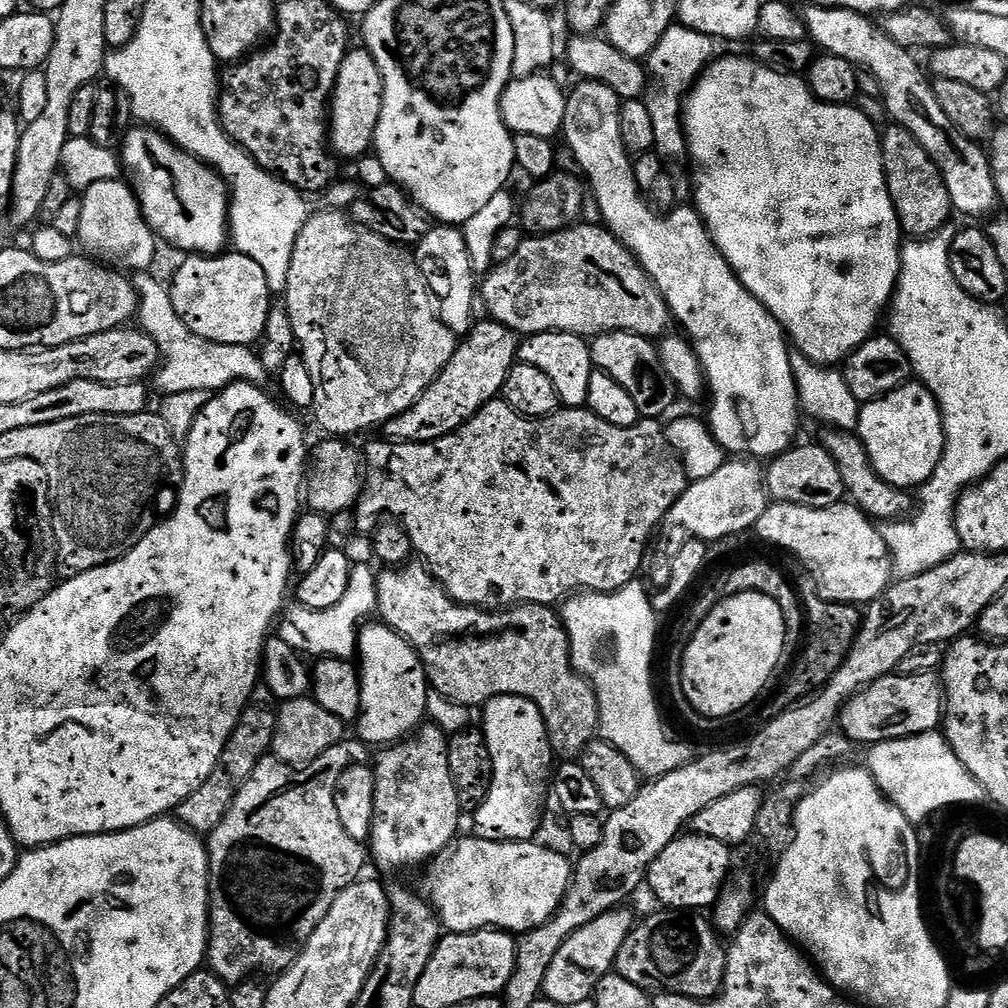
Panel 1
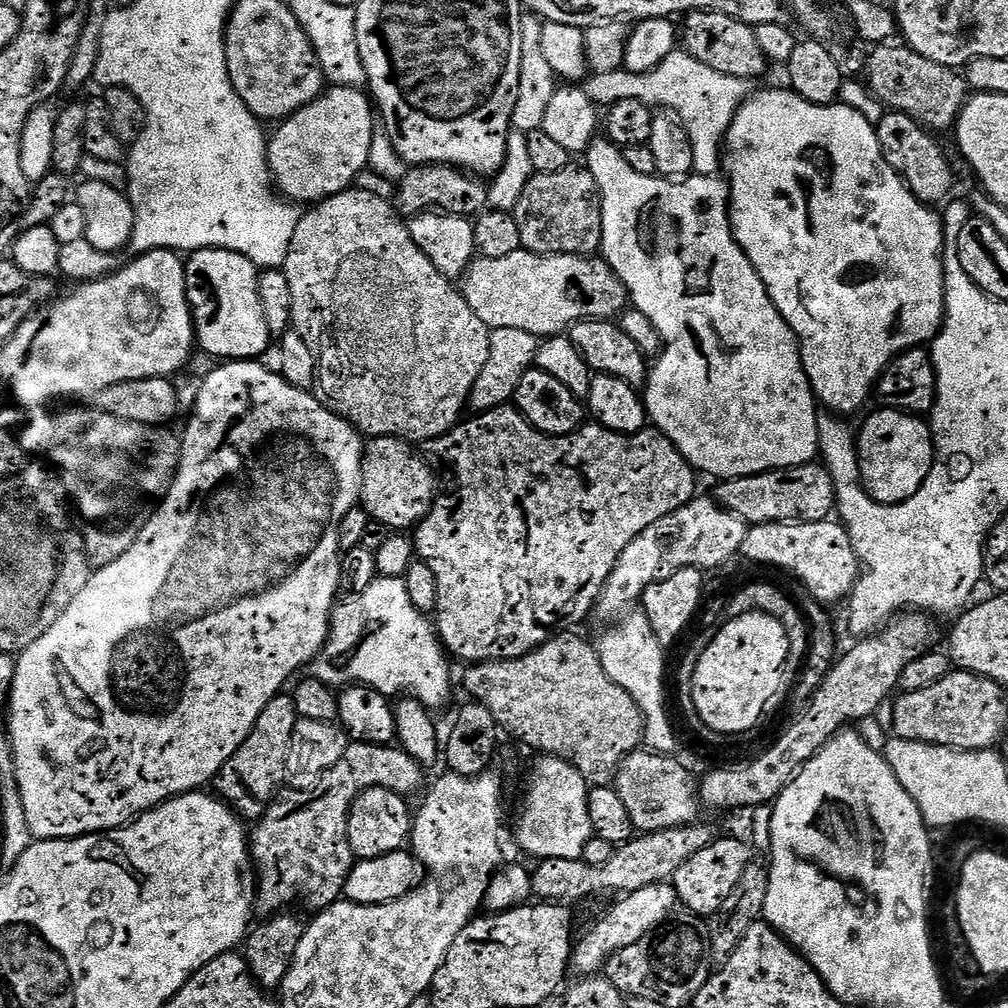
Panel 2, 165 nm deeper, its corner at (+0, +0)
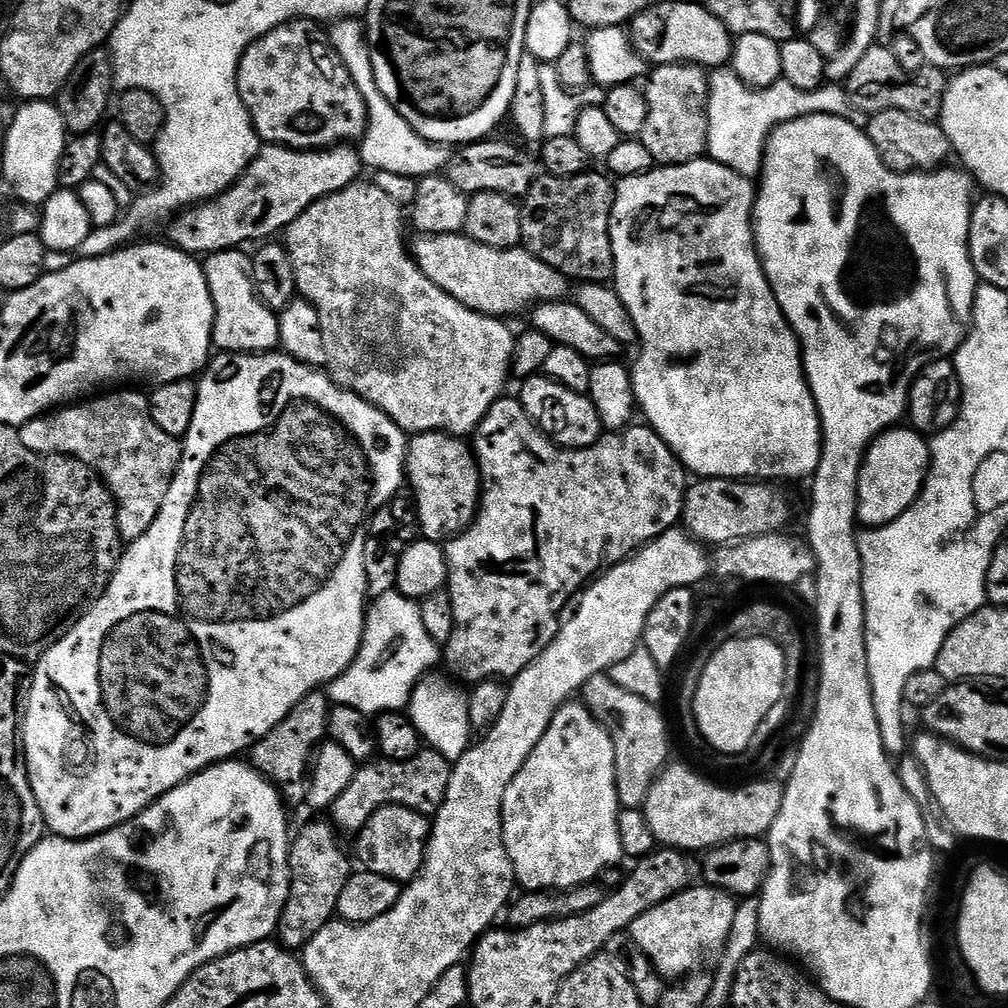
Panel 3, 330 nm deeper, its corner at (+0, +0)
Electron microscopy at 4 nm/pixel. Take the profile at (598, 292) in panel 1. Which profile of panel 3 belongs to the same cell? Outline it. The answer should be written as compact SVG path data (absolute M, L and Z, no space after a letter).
M463 234L421 235L419 239L416 248L414 244L414 259L422 274L426 274L426 278L430 278L434 286L446 290L446 294L458 298L462 306L481 312L484 316L509 318L508 316L514 315L515 312L527 313L535 305L545 304L551 300L562 300L569 295L568 277L563 276L557 268L552 268L538 257L530 255L523 246L498 250L490 246L482 246L482 242L474 242Z

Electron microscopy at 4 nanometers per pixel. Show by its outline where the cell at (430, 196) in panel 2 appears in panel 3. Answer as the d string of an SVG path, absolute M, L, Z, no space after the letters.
M485 138L473 144L457 147L448 157L446 175L458 190L466 193L497 192L503 196L522 198L538 175L538 160L535 155L523 152L508 140Z

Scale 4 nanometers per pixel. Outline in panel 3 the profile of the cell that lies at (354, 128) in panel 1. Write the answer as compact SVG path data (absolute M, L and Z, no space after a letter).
M347 143L336 145L335 148L321 148L315 152L298 152L294 148L283 148L277 144L264 144L258 155L250 162L250 166L236 179L228 191L212 200L205 200L195 207L176 213L167 225L167 243L181 252L187 252L197 258L213 252L225 252L228 248L248 246L251 240L264 242L275 232L283 233L296 219L314 202L323 196L334 194L346 186L357 183L356 176L362 172L360 153Z

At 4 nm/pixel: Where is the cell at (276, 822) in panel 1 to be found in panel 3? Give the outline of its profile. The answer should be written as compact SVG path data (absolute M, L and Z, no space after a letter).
M425 747L409 760L373 759L359 765L354 778L346 790L331 804L331 823L341 833L359 833L361 828L379 808L387 808L389 804L397 804L403 808L413 808L423 816L435 817L437 810L446 798L446 790L450 786L453 765L442 754L433 748Z

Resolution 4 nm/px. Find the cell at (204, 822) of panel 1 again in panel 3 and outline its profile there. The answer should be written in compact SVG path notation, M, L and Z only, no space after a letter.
M323 691L306 694L266 738L262 738L250 749L250 763L260 775L272 781L280 789L283 799L289 805L305 803L308 794L306 781L310 776L310 759L314 749L325 739L328 731L328 710L330 701Z

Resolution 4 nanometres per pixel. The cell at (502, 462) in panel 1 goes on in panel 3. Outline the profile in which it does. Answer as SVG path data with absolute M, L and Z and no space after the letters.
M508 399L496 400L494 406L490 406L490 410L474 431L474 439L476 438L474 459L482 481L480 506L476 509L476 517L463 532L451 537L443 545L444 560L448 563L446 590L450 594L454 606L456 629L454 634L450 634L448 643L443 645L442 664L449 668L447 671L457 681L465 680L468 686L481 684L484 680L505 678L504 676L515 678L522 669L530 666L544 653L546 646L550 646L553 638L560 633L562 623L560 607L572 595L575 597L581 589L591 584L593 579L599 577L605 570L627 560L633 552L643 548L645 544L649 544L654 538L661 536L663 532L668 532L681 523L684 515L684 495L687 494L690 487L690 476L684 465L680 463L672 447L650 426L643 426L644 428L629 426L623 430L613 431L611 434L601 435L600 439L595 444L591 444L589 448L561 448L559 444L553 444L533 424L531 418L526 414L526 410L520 405L519 399Z

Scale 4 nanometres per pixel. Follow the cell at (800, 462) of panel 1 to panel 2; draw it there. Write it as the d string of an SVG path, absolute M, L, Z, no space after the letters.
M813 462L793 468L775 468L762 474L740 476L736 480L720 480L717 483L714 499L728 512L733 512L739 520L751 526L753 524L791 524L799 522L809 524L815 520L827 520L833 515L836 506L836 491L828 469L823 463Z

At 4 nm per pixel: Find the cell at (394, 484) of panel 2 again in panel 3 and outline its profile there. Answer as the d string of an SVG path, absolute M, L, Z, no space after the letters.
M422 432L408 441L406 480L416 495L416 516L425 540L447 541L476 517L482 481L473 453L463 443L463 439L446 432Z

